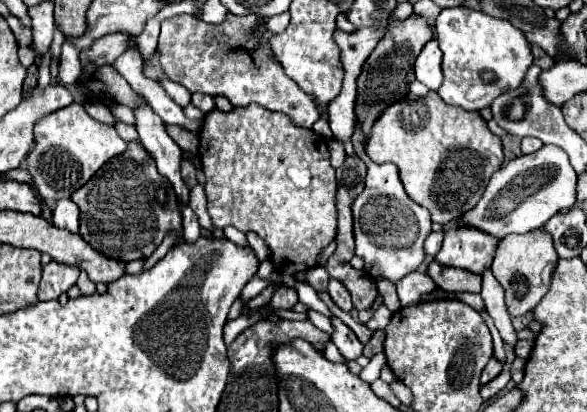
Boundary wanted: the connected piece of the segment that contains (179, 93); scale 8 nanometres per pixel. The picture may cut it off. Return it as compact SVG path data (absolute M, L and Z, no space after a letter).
M164 79L164 81L162 81L162 87L166 89L166 93L168 93L180 107L186 107L186 105L190 103L190 91L186 91L182 85Z

